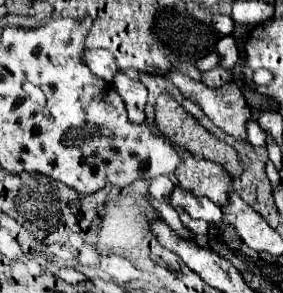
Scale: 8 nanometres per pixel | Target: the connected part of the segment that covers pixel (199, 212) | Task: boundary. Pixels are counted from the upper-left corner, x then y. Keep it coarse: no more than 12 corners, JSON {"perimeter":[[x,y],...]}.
{"perimeter":[[174,186],[168,204],[190,218],[222,226],[222,210],[210,198]]}

